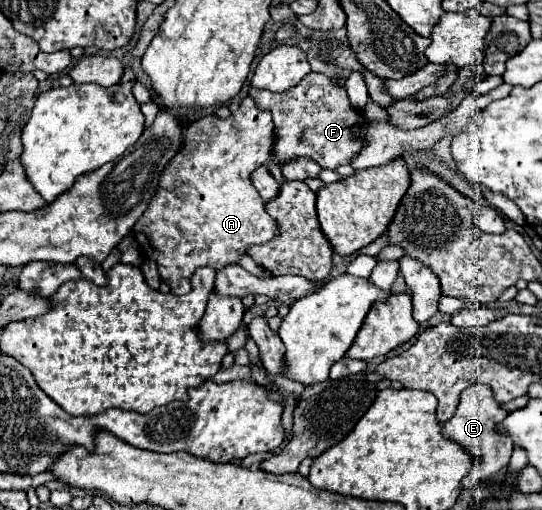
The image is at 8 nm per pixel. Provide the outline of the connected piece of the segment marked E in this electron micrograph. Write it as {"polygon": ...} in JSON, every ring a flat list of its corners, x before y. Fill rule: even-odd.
{"polygon":[[477,382,472,387,462,391,460,403,458,403,458,409,456,409,454,417,448,419,446,423,442,423,442,435,446,439,454,441,456,445,460,445,464,451,468,451,476,459,474,467,462,479,462,489,468,489,472,493,478,487,492,481,494,477,498,477,506,469,514,445,512,445,510,439,500,439,494,433,494,427,504,419,504,415,506,415,506,411,498,405,498,401,494,401,492,389]]}

